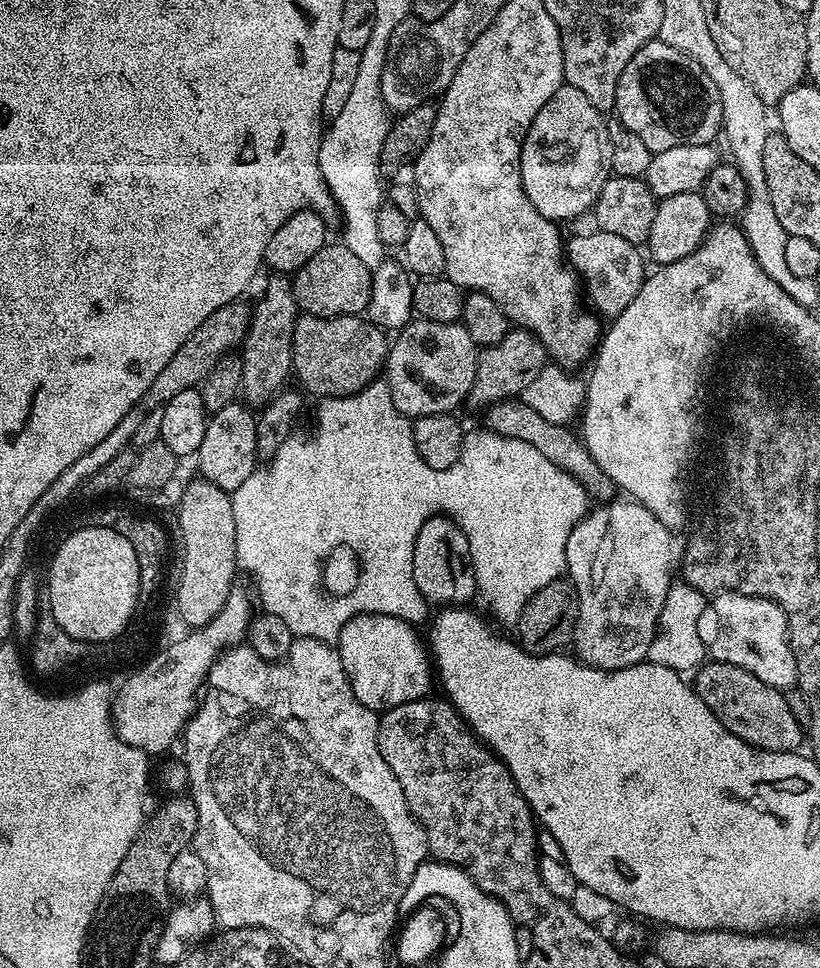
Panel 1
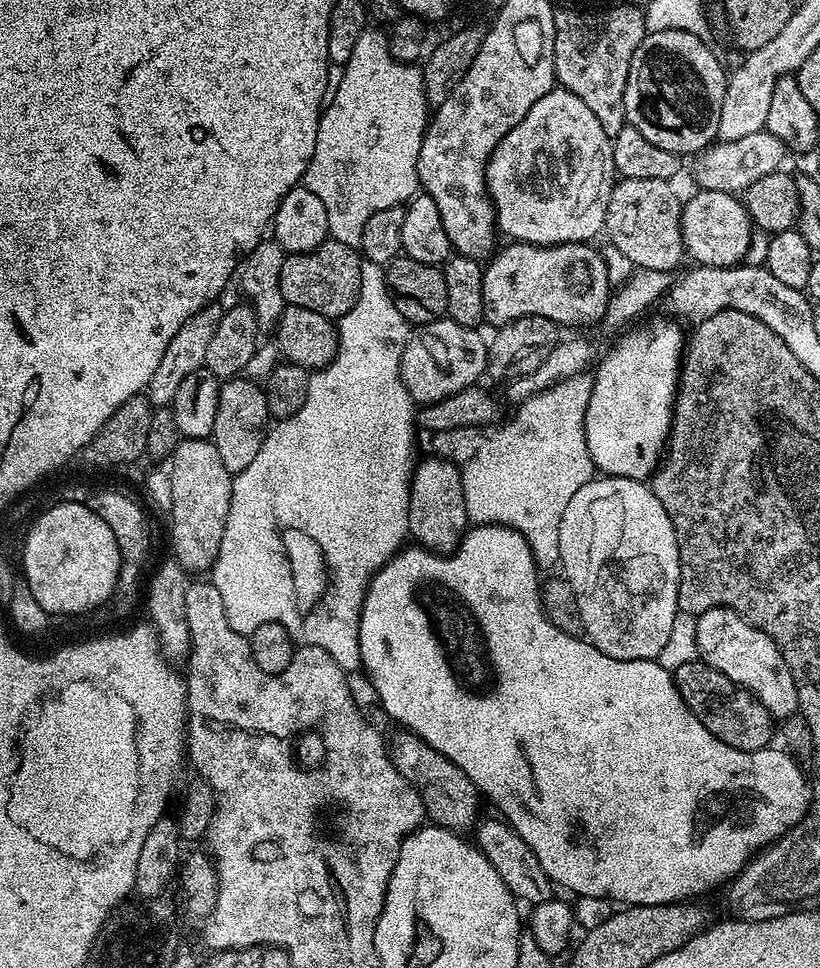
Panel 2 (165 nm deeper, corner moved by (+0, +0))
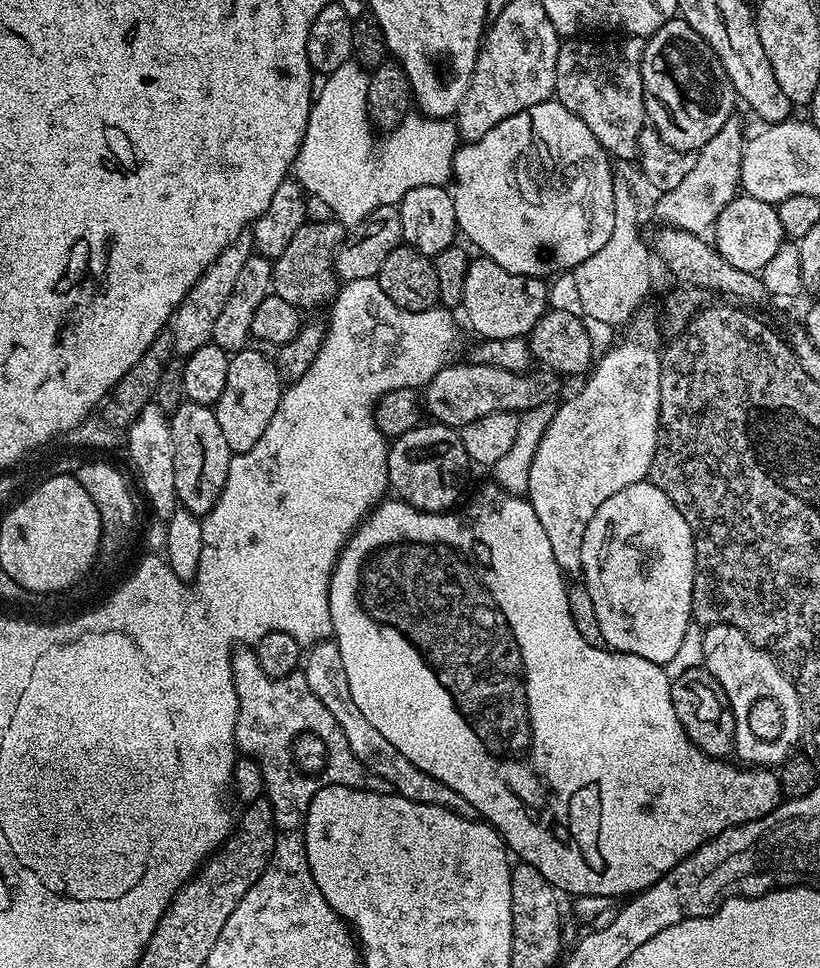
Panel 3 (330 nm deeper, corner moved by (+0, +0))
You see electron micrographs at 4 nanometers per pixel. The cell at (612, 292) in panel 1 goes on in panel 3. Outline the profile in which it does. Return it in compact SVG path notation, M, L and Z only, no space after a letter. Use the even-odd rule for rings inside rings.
M481 255L480 260L473 259L466 270L466 290L462 290L462 312L468 315L468 324L477 332L477 337L486 340L505 340L515 336L527 337L532 327L549 311L549 285L539 276L523 276L510 274L498 266L489 256Z

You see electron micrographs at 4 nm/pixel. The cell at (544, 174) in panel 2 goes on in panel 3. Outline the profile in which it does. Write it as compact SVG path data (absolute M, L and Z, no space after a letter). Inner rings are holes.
M553 98L543 100L494 126L494 130L486 130L482 138L471 142L464 142L456 149L456 157L452 163L452 174L454 185L451 189L452 201L454 202L454 214L456 215L456 227L469 240L467 243L473 249L481 248L479 251L485 256L489 256L502 270L510 274L522 274L523 276L539 276L541 278L552 278L561 272L566 272L571 268L590 258L592 254L602 250L602 246L609 241L614 227L614 186L612 180L614 170L612 170L613 161L610 159L604 147L590 134L590 126L578 118L578 114L570 114L566 106L562 106L560 101Z

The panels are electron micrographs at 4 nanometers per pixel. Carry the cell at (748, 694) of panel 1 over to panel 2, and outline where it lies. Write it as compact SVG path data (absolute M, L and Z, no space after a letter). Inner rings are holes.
M686 662L686 666L678 666L674 670L676 689L682 694L682 702L690 706L694 718L714 734L726 746L743 752L753 752L769 747L772 740L772 724L774 717L768 713L766 706L758 702L745 688L739 688L734 681L726 678L718 670L703 662Z

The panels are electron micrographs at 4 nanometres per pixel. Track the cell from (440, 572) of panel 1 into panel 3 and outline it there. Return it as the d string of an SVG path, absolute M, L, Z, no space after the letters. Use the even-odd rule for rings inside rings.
M422 422L414 430L395 437L388 445L388 483L399 499L423 512L455 509L464 488L464 475L470 469L466 446L455 428Z

